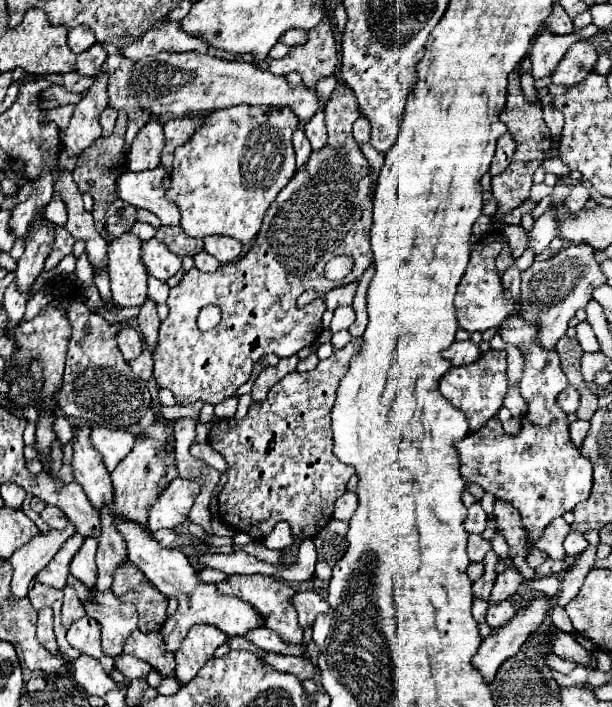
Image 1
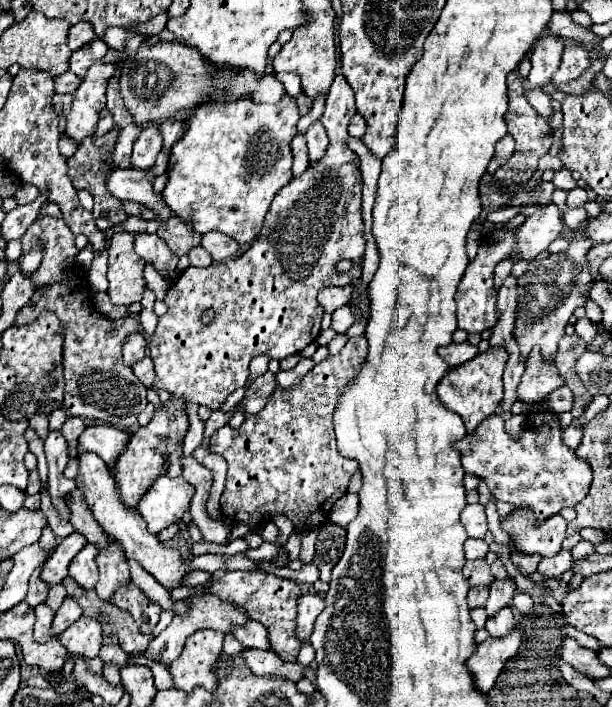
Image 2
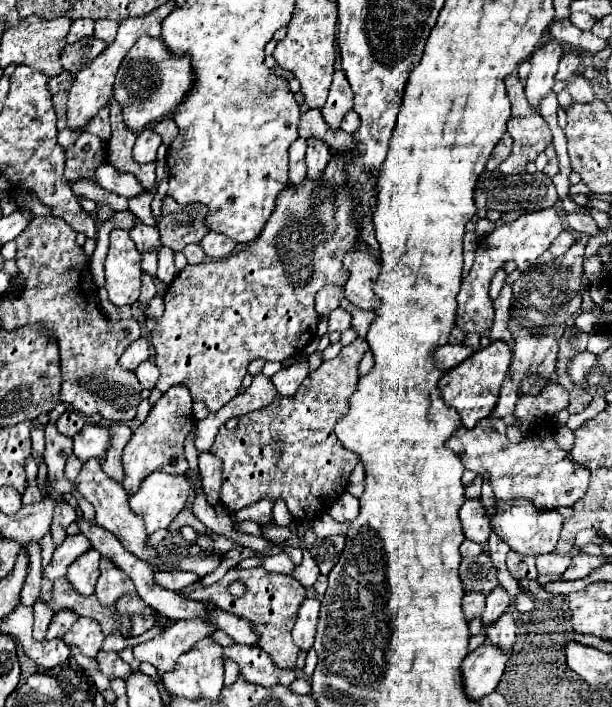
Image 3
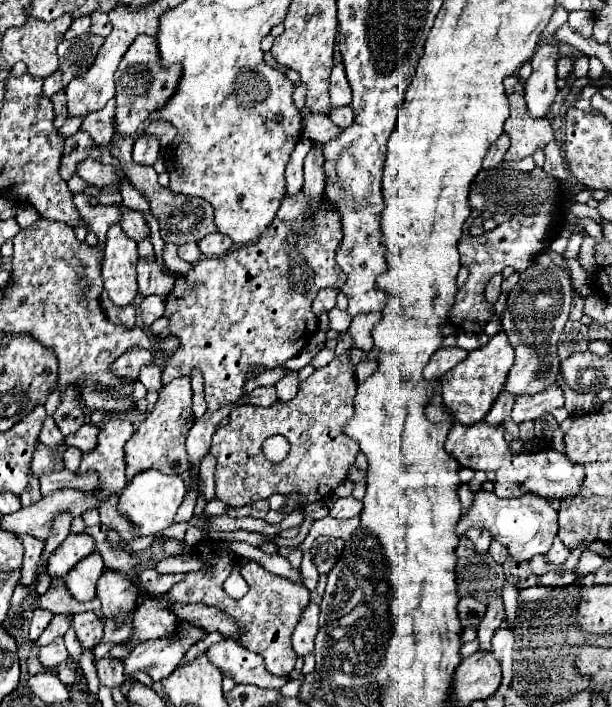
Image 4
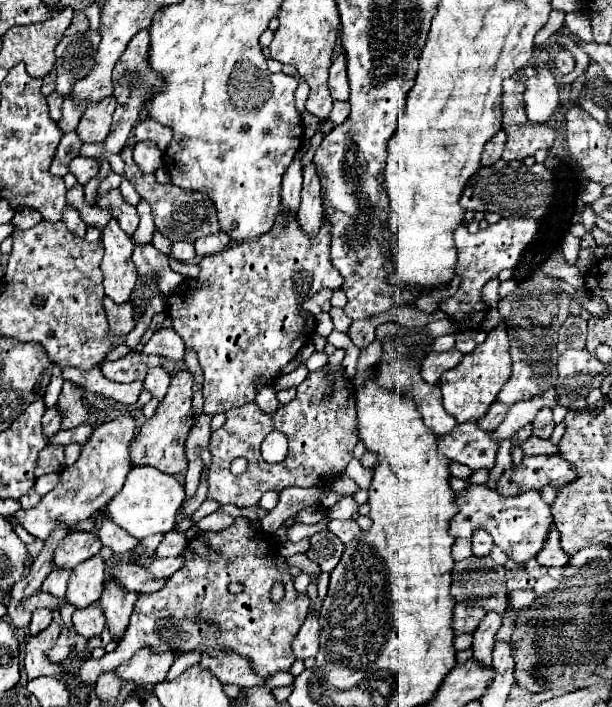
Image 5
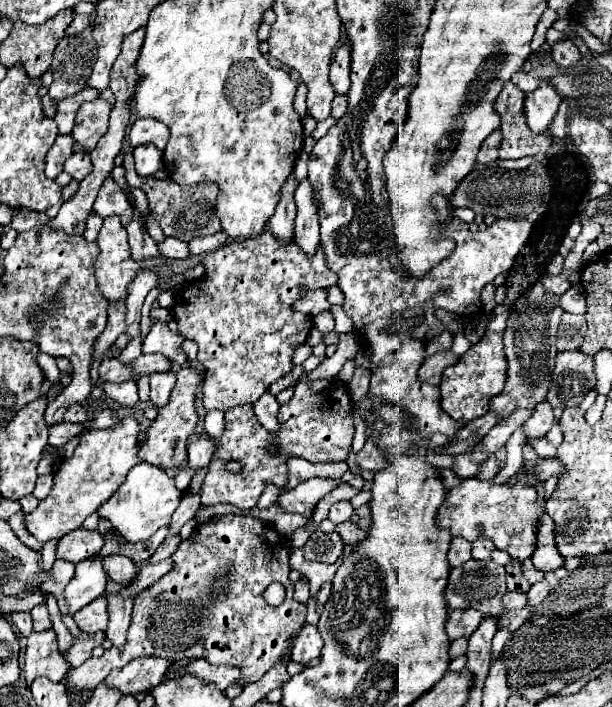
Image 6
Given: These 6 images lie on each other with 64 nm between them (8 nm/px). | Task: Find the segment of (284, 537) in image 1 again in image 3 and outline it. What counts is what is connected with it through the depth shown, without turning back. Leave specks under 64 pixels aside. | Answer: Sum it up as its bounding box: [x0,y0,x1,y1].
[272,500,292,526]

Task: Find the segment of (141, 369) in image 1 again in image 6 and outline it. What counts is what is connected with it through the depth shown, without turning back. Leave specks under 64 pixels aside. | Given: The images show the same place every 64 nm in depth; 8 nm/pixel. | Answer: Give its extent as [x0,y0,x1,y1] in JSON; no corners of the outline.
[150,372,176,408]

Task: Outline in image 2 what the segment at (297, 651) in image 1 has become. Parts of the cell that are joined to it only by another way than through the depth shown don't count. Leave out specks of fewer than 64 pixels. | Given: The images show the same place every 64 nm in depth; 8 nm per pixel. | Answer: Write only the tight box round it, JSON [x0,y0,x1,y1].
[232,620,268,650]

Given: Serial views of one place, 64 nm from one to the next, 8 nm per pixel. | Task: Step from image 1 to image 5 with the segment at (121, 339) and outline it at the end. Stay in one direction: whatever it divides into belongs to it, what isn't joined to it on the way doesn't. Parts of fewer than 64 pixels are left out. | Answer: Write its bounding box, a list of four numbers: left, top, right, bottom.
[102,352,164,382]

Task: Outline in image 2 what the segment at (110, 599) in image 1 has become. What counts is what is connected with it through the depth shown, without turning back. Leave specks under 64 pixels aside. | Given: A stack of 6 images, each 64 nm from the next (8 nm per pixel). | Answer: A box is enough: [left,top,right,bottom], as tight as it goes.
[100,636,128,668]

